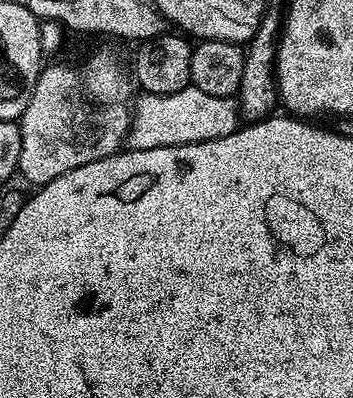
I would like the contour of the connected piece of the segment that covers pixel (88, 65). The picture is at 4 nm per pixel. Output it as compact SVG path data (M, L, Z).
M97 50L87 55L78 66L68 66L65 62L46 65L19 119L19 174L40 188L63 176L63 172L83 168L83 164L118 153L129 137L129 125L133 119L131 103L135 98L133 90L130 71L113 50Z

